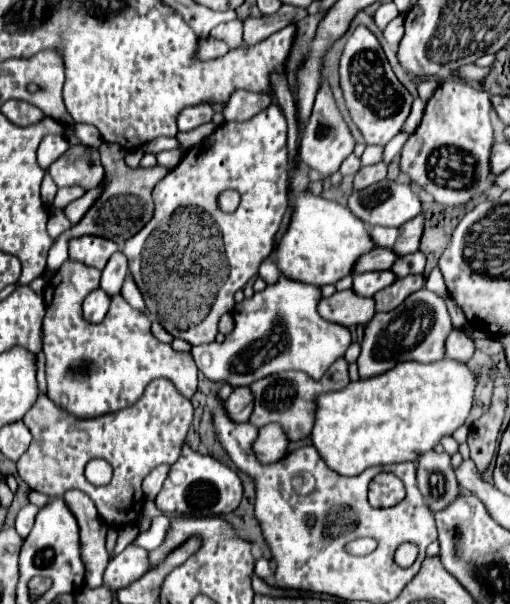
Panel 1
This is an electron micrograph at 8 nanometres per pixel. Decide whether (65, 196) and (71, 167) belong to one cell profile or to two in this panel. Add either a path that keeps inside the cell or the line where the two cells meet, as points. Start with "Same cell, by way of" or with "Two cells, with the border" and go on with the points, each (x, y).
Two cells, with the border (59, 187), (79, 186), (80, 188), (85, 188), (87, 191)

